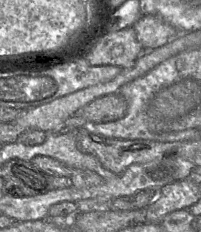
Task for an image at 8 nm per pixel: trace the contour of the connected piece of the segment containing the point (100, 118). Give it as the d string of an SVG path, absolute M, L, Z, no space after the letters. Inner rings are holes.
M113 93L94 99L75 114L83 116L90 124L98 124L122 118L127 109L127 101L119 93Z

